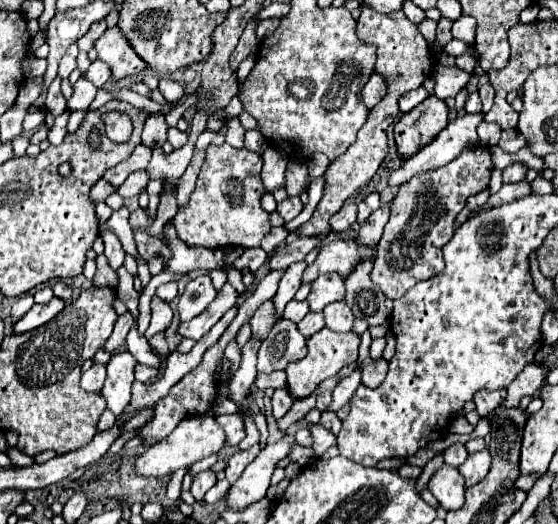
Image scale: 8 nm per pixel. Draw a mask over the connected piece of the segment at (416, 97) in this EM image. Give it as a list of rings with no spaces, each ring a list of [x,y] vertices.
[[[422,86],[416,88],[416,90],[410,90],[410,92],[406,92],[406,94],[402,94],[402,96],[400,96],[400,102],[398,102],[400,112],[402,112],[402,114],[410,112],[410,110],[412,110],[414,106],[418,106],[426,96],[428,96],[428,92],[426,92]]]

